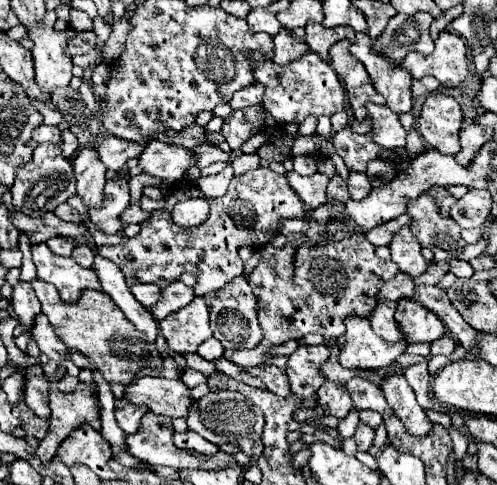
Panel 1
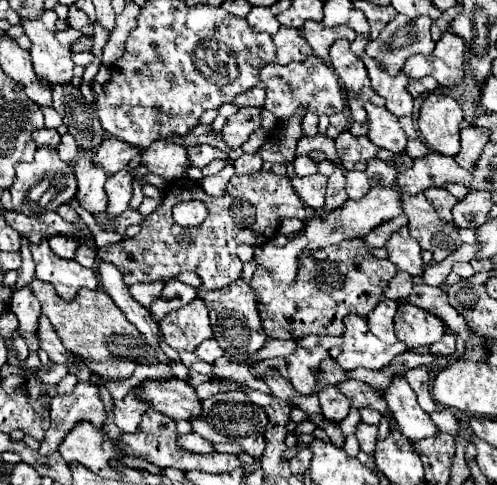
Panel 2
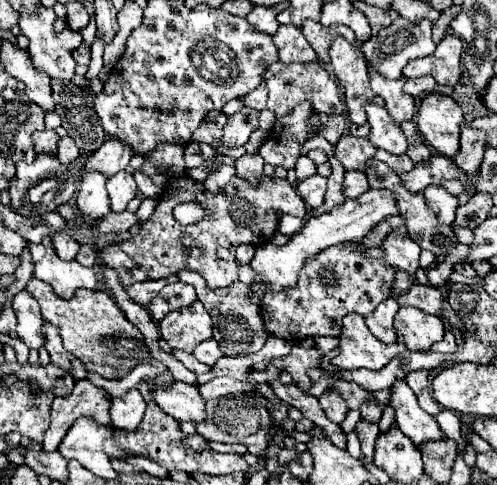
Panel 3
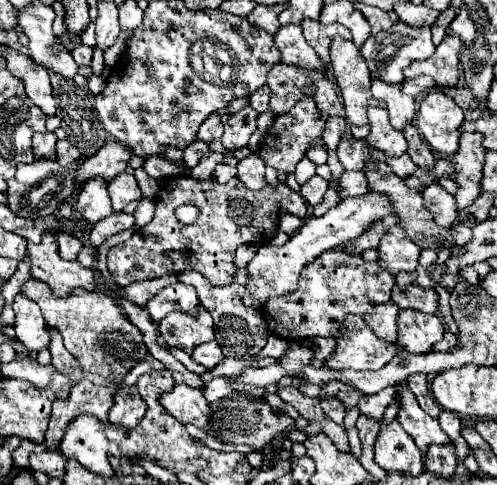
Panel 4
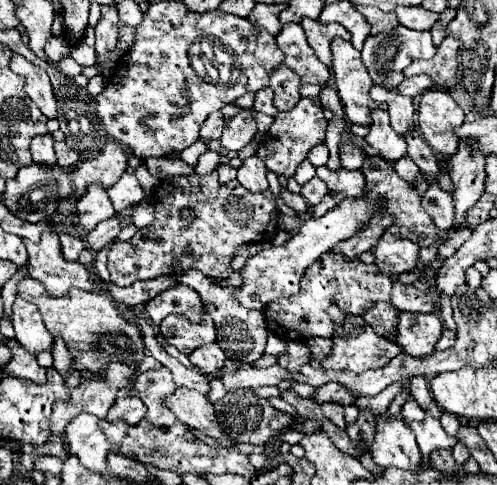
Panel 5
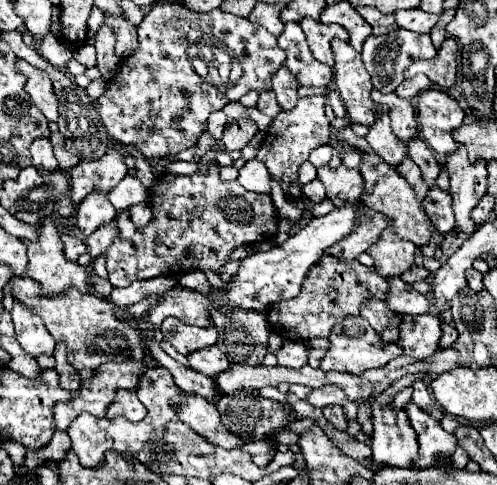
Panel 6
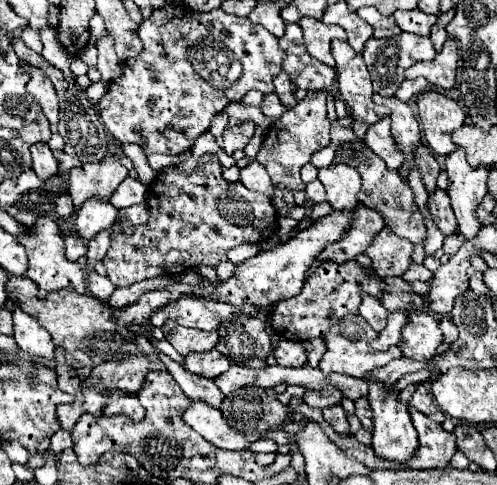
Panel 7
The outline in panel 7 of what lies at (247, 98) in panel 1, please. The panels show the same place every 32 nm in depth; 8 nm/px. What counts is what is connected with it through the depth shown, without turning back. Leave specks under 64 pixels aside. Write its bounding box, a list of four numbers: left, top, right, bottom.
[262,94,288,122]

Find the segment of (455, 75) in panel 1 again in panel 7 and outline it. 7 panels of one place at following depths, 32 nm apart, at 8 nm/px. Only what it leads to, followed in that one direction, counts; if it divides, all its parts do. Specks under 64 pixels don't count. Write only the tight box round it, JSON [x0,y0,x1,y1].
[404,38,458,90]

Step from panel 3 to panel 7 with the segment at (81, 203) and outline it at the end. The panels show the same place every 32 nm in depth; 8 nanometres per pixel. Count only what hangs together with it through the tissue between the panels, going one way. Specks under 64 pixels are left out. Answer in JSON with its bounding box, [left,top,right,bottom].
[76,198,116,240]

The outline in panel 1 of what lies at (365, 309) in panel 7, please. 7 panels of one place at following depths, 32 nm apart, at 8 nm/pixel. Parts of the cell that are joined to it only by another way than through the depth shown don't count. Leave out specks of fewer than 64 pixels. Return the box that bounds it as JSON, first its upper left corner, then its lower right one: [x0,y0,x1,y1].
[368,300,400,342]

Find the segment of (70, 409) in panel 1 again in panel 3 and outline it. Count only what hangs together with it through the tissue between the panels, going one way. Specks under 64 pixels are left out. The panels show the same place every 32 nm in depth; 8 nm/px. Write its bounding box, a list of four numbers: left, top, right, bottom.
[44,380,110,452]

